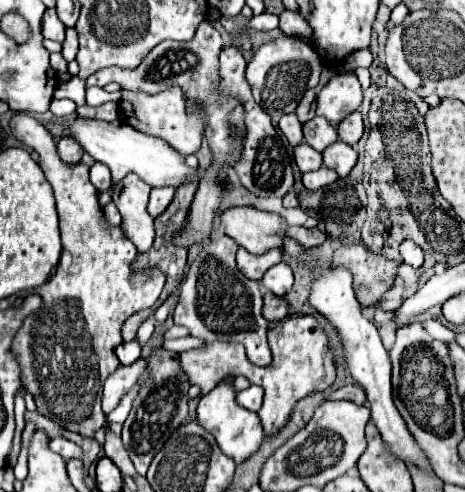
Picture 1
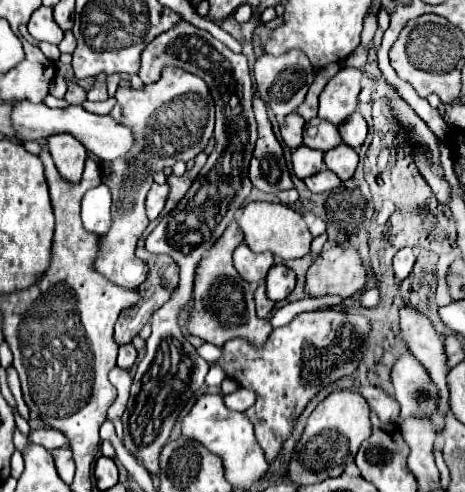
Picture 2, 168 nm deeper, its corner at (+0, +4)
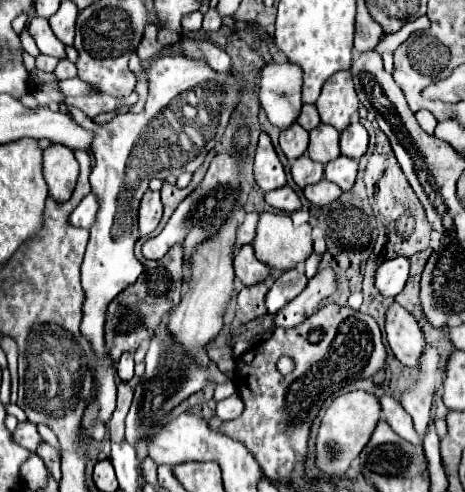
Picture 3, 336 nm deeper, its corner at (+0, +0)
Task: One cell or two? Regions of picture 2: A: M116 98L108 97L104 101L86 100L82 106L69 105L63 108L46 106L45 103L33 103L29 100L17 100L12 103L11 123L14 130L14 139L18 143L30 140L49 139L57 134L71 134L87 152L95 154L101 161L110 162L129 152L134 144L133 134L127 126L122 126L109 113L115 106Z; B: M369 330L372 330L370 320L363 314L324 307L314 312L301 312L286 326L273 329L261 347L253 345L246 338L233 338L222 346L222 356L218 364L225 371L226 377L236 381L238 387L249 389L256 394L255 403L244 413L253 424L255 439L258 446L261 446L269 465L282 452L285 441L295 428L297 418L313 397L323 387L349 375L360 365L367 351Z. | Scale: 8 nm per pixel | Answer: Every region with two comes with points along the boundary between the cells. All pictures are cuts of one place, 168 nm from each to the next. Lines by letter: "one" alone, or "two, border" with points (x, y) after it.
A: two, border (81, 107), (93, 113), (108, 115)
B: one

